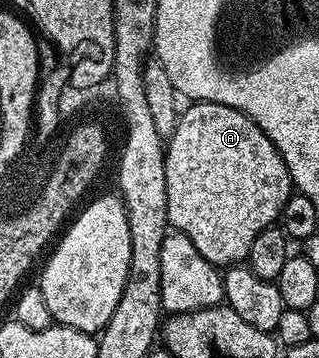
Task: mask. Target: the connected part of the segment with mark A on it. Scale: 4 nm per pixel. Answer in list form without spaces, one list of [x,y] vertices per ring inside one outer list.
[[[192,102],[187,112],[178,116],[175,131],[166,140],[165,201],[167,222],[178,234],[197,245],[197,253],[214,267],[226,269],[246,260],[257,233],[272,226],[282,216],[285,201],[293,193],[291,174],[281,153],[261,133],[244,111],[229,109],[220,103]]]

